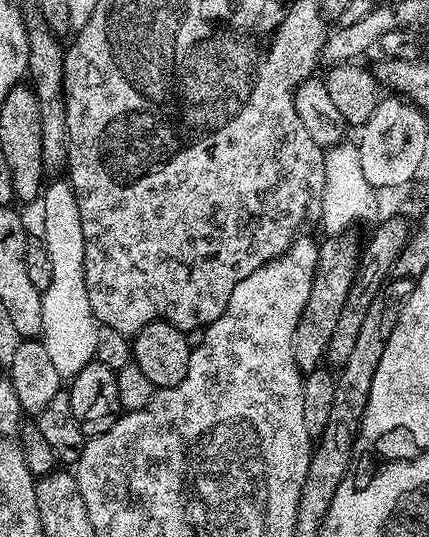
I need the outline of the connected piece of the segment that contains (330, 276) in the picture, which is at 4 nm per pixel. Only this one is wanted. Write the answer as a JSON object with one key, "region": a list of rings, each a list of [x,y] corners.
{"region":[[[328,236],[323,239],[325,242],[319,243],[320,255],[314,282],[310,284],[310,300],[306,300],[306,308],[298,320],[298,328],[294,328],[292,341],[294,360],[302,372],[315,370],[325,361],[330,336],[334,336],[338,316],[342,316],[342,304],[346,304],[348,289],[356,279],[358,246],[348,237],[350,236]]]}

